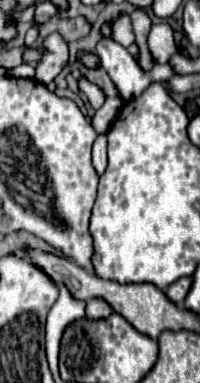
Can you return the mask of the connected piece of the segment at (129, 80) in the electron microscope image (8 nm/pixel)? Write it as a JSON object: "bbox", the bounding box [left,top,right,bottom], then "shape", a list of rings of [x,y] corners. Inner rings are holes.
{"bbox":[95,38,177,102],"shape":[[[101,38],[95,46],[95,54],[99,56],[101,66],[109,72],[125,102],[137,98],[151,82],[163,82],[177,74],[171,64],[155,64],[151,72],[141,70],[135,58],[115,40]]]}

